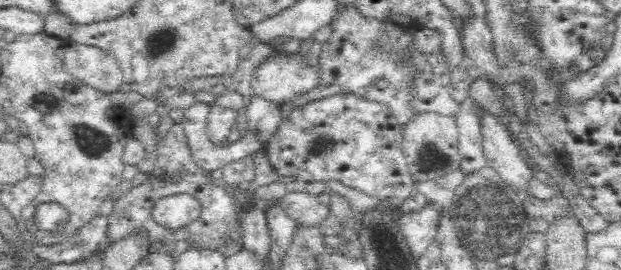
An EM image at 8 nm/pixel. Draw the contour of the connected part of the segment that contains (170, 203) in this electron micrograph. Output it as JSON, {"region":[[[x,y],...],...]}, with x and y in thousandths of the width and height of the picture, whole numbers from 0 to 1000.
{"region":[[[277,722],[251,752],[245,774],[245,804],[251,826],[267,844],[285,848],[319,815],[324,770],[306,722]]]}

